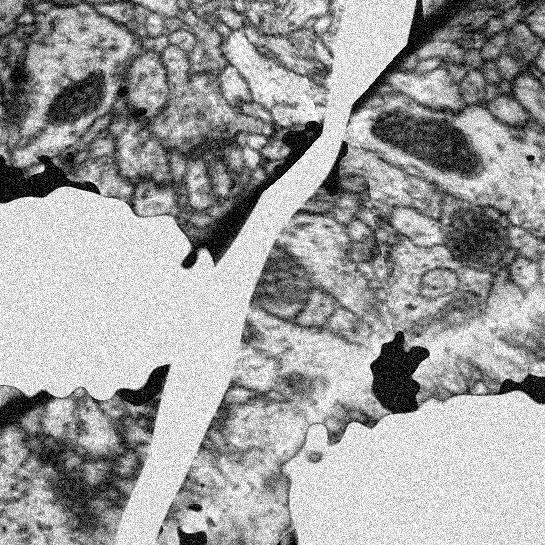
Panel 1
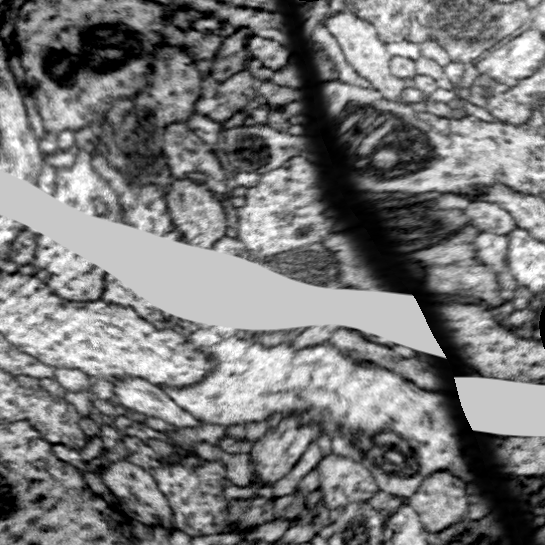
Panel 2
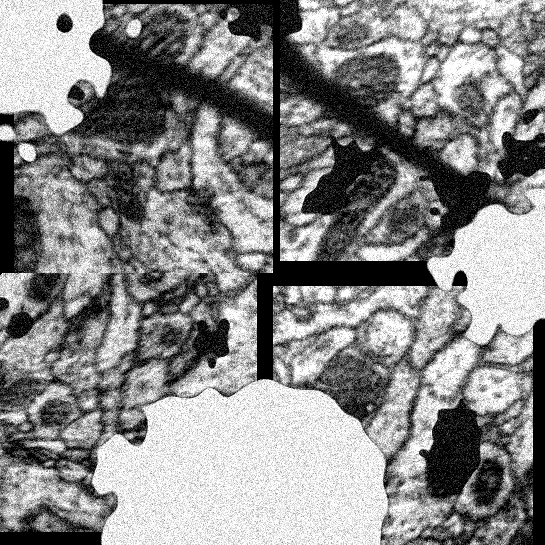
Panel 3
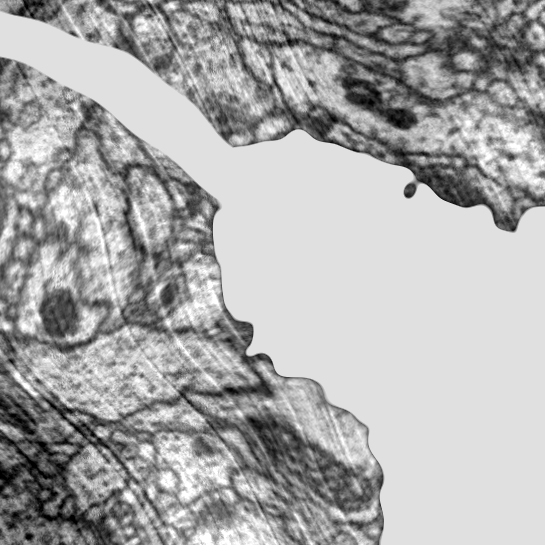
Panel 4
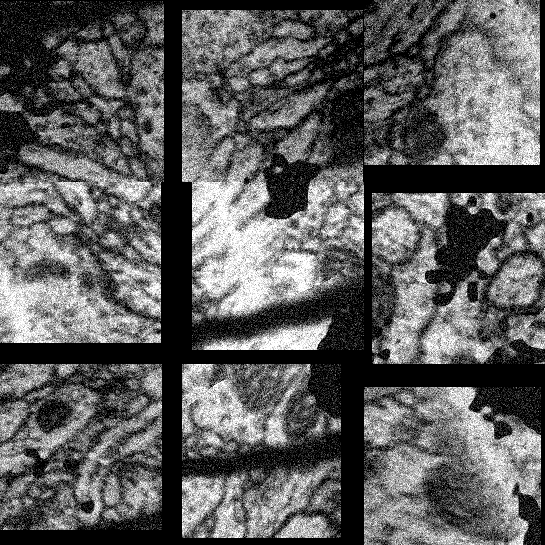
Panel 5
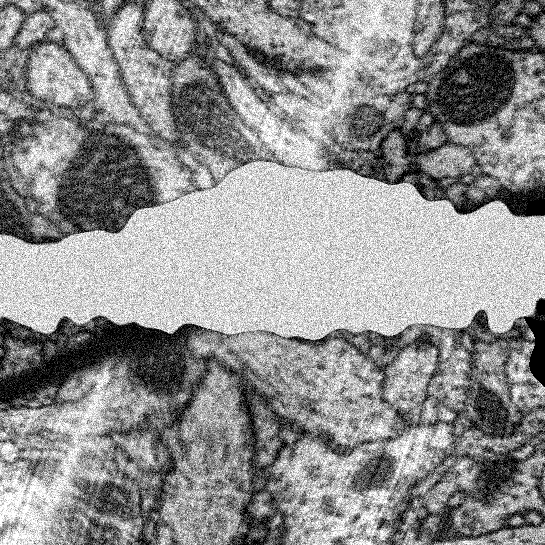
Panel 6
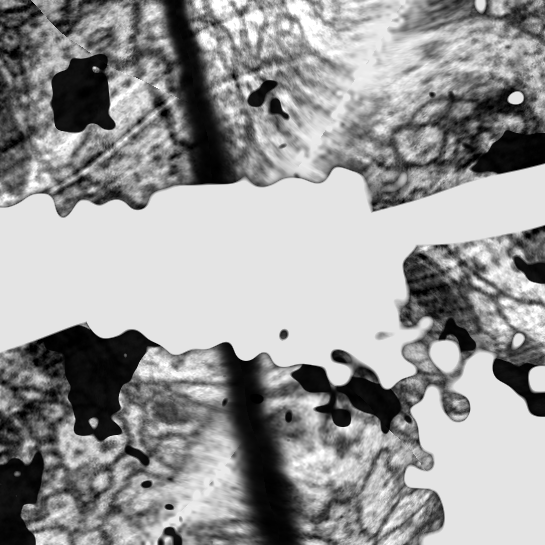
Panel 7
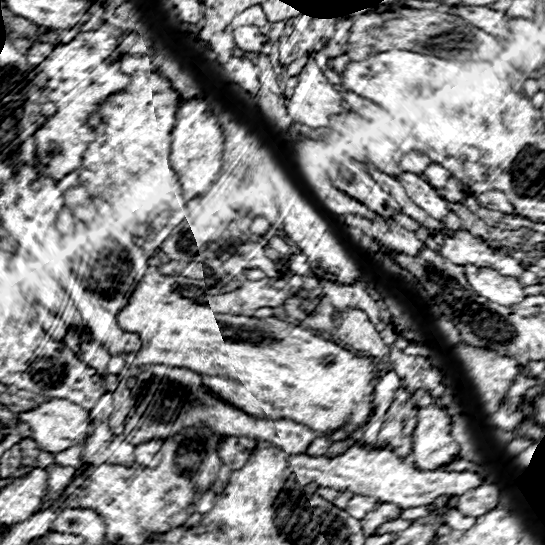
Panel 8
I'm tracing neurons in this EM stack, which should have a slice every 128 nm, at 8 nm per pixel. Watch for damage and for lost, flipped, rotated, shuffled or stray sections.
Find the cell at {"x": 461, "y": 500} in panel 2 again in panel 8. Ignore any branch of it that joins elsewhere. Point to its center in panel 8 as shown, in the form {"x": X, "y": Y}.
{"x": 433, "y": 451}

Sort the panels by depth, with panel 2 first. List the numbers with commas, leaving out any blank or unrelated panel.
2, 1, 4, 7, 8, 3, 5, 6

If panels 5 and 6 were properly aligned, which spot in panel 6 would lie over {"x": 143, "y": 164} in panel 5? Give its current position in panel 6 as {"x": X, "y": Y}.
{"x": 370, "y": 542}

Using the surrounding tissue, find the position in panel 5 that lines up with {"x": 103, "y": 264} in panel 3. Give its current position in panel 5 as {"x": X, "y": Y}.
{"x": 523, "y": 141}

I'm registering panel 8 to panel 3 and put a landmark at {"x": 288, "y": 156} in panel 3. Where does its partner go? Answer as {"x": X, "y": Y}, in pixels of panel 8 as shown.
{"x": 516, "y": 249}

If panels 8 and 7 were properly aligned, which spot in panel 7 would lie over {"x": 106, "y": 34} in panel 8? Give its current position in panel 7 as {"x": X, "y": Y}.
{"x": 94, "y": 39}

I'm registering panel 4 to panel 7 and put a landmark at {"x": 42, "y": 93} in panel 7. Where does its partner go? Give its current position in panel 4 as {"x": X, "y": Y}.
{"x": 21, "y": 146}

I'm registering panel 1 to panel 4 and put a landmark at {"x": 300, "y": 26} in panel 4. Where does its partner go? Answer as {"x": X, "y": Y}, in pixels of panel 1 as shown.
{"x": 282, "y": 58}

